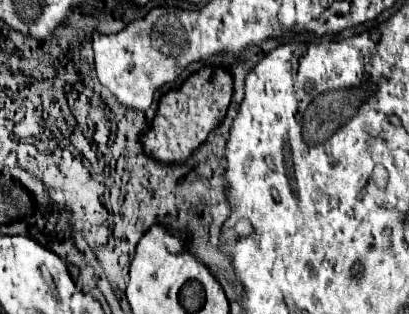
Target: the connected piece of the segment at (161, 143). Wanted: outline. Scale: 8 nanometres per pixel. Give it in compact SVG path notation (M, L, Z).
M203 67L193 73L179 89L169 91L157 109L151 127L141 137L141 145L147 155L163 163L179 163L187 159L197 145L225 119L227 107L233 97L233 75L227 67Z

